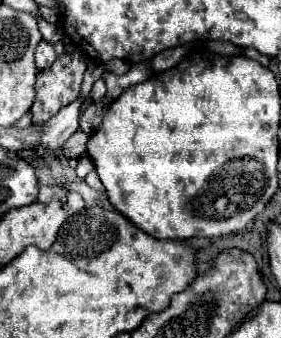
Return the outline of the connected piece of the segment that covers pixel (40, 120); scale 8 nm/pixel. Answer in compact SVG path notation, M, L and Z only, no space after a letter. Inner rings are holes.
M80 50L56 58L52 66L38 72L36 100L32 104L34 124L44 124L60 108L68 106L80 96L80 84L86 72L86 58Z

